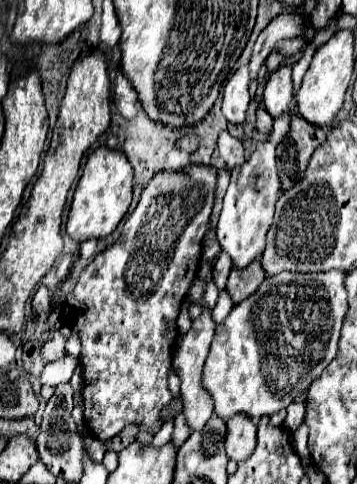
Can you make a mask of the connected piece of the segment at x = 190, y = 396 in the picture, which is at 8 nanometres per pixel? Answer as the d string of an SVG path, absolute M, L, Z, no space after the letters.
M202 306L202 314L200 318L196 318L192 322L192 328L186 336L182 336L180 340L180 348L178 348L178 354L174 356L172 360L172 366L176 370L176 374L180 376L182 380L182 386L180 386L180 394L182 394L182 400L184 400L184 416L188 420L188 426L192 430L200 430L208 420L210 416L214 414L214 402L212 402L212 396L202 388L202 368L204 368L204 360L208 356L208 348L210 348L210 342L212 342L212 336L214 336L214 320L212 320L212 310L208 306Z

